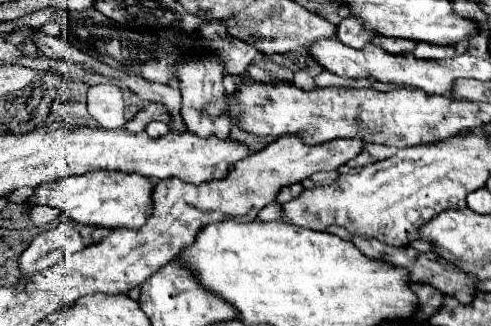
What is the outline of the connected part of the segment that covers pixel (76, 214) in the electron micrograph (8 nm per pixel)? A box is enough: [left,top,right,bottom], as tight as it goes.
[30,170,152,228]

